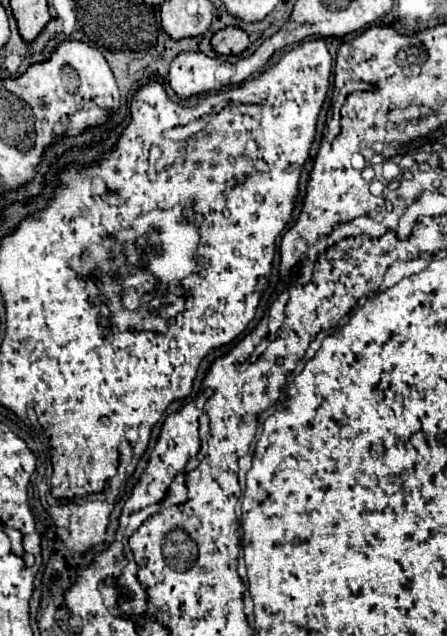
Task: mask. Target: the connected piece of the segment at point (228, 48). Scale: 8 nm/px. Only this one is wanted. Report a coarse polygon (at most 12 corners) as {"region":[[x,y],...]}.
{"region":[[231,26],[215,32],[217,54],[239,56],[249,46],[243,30]]}

